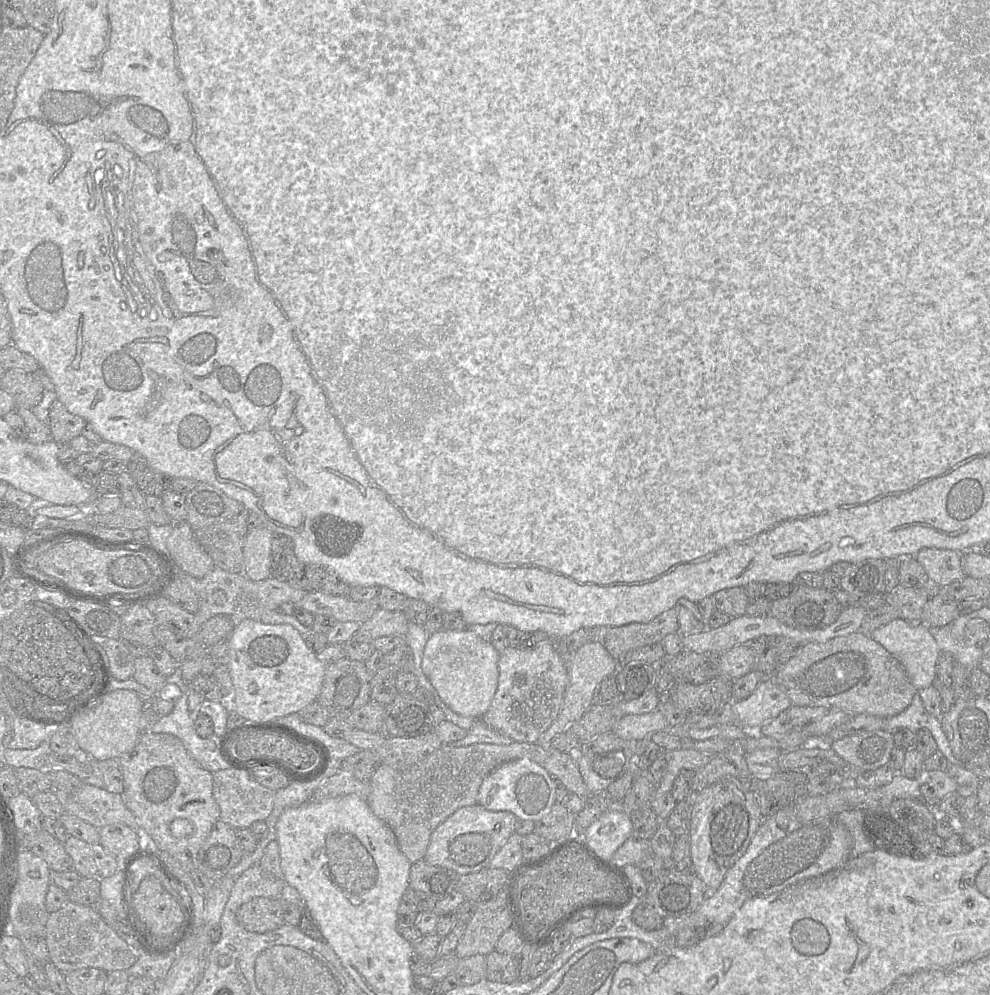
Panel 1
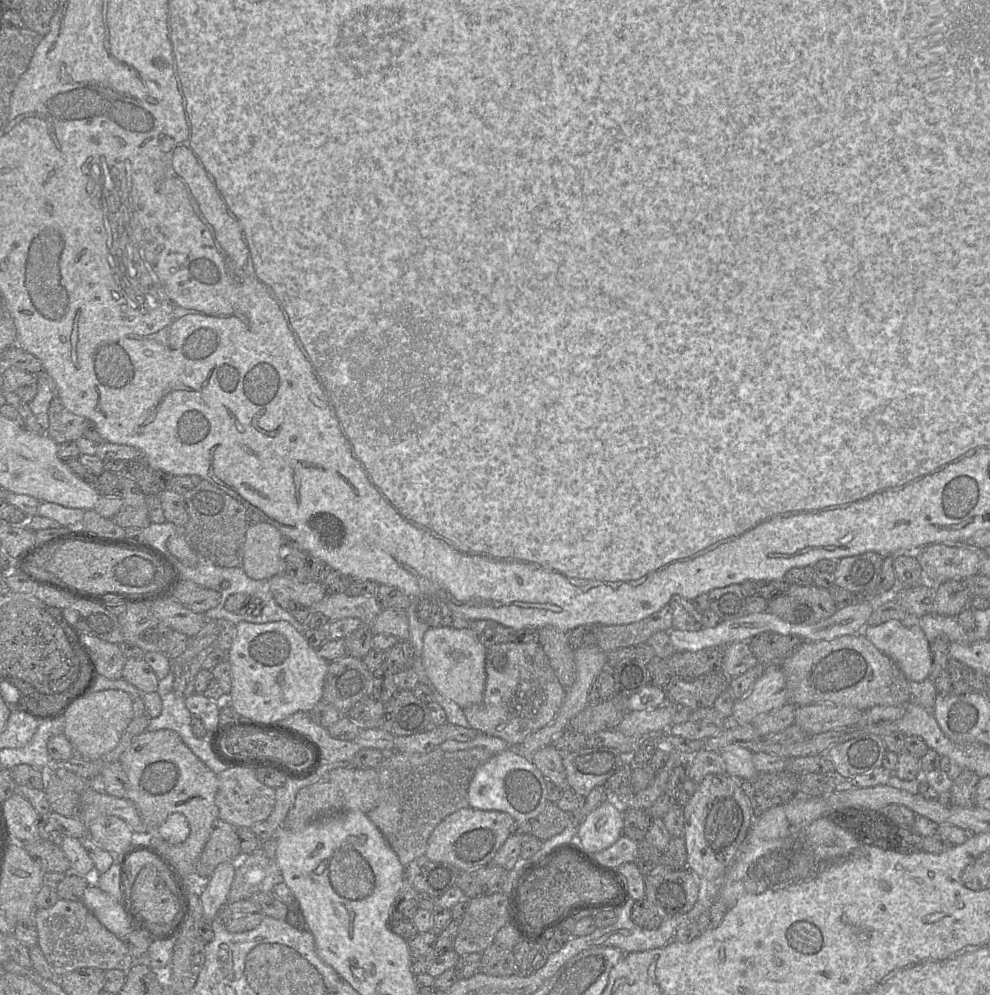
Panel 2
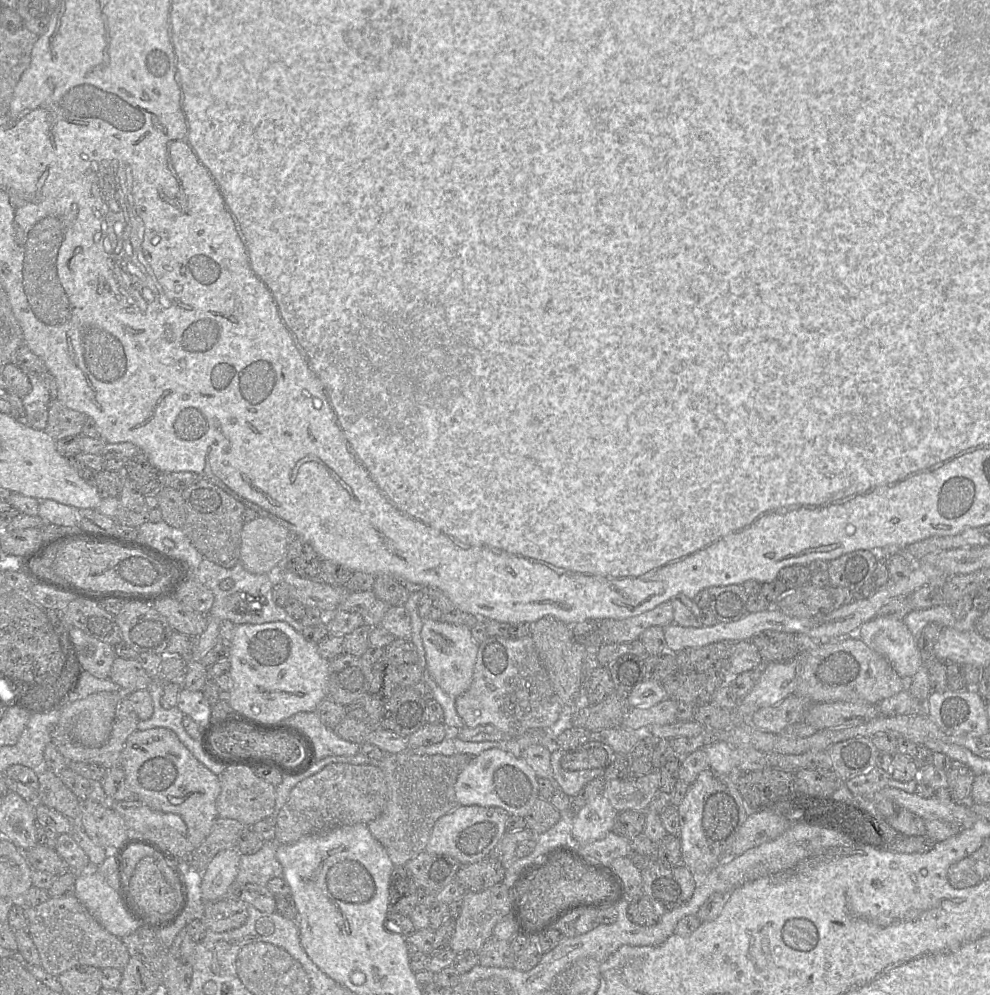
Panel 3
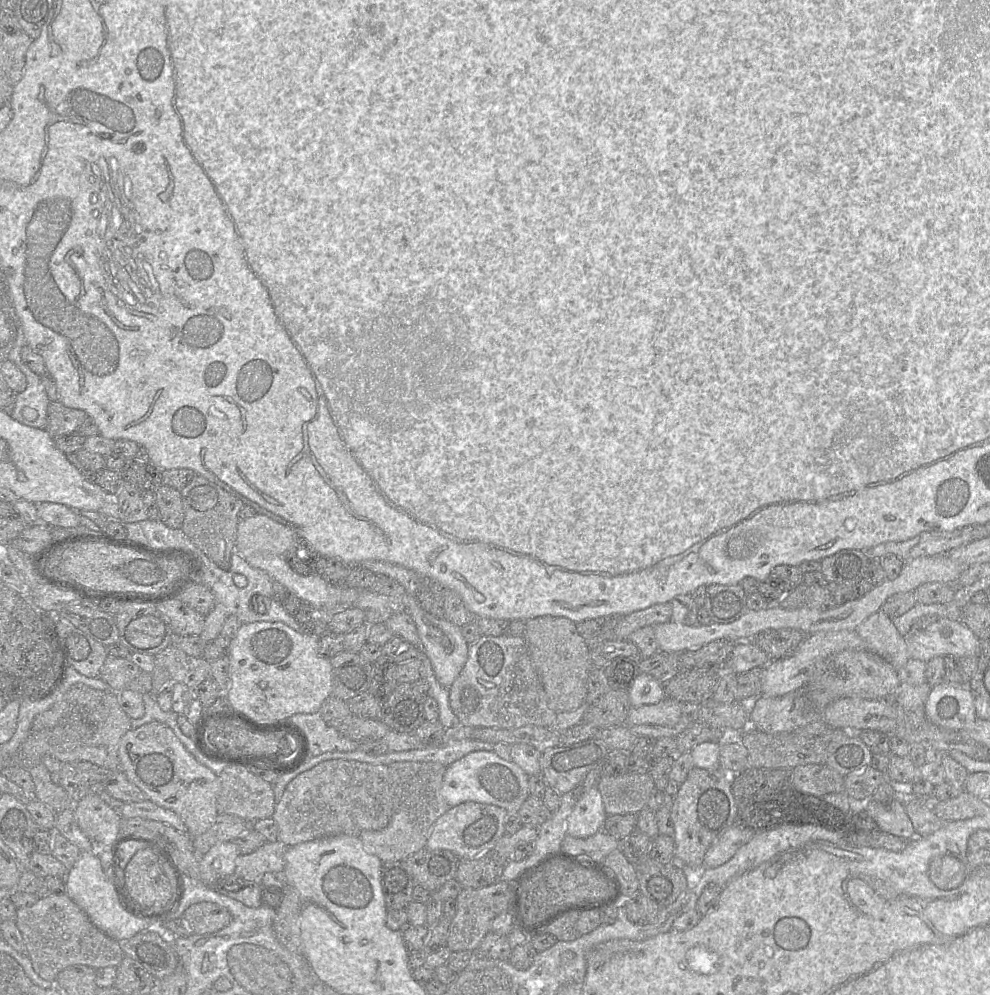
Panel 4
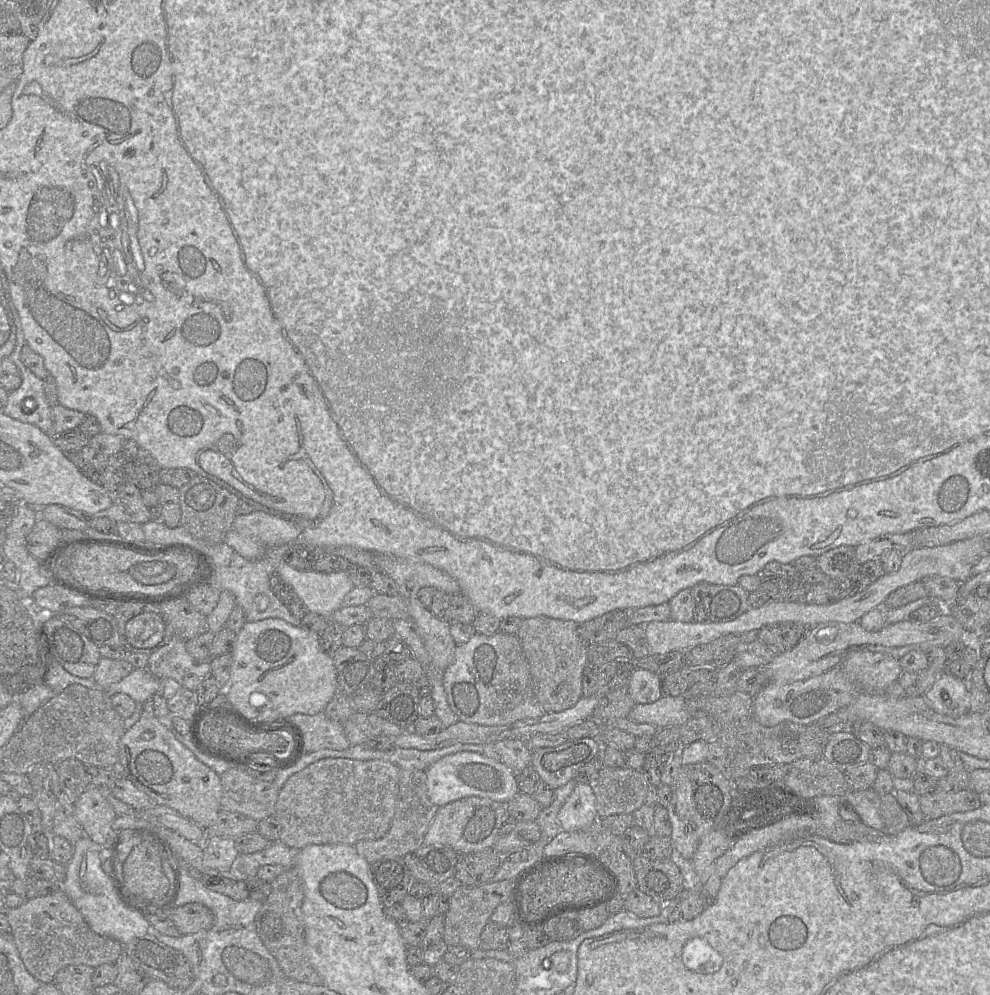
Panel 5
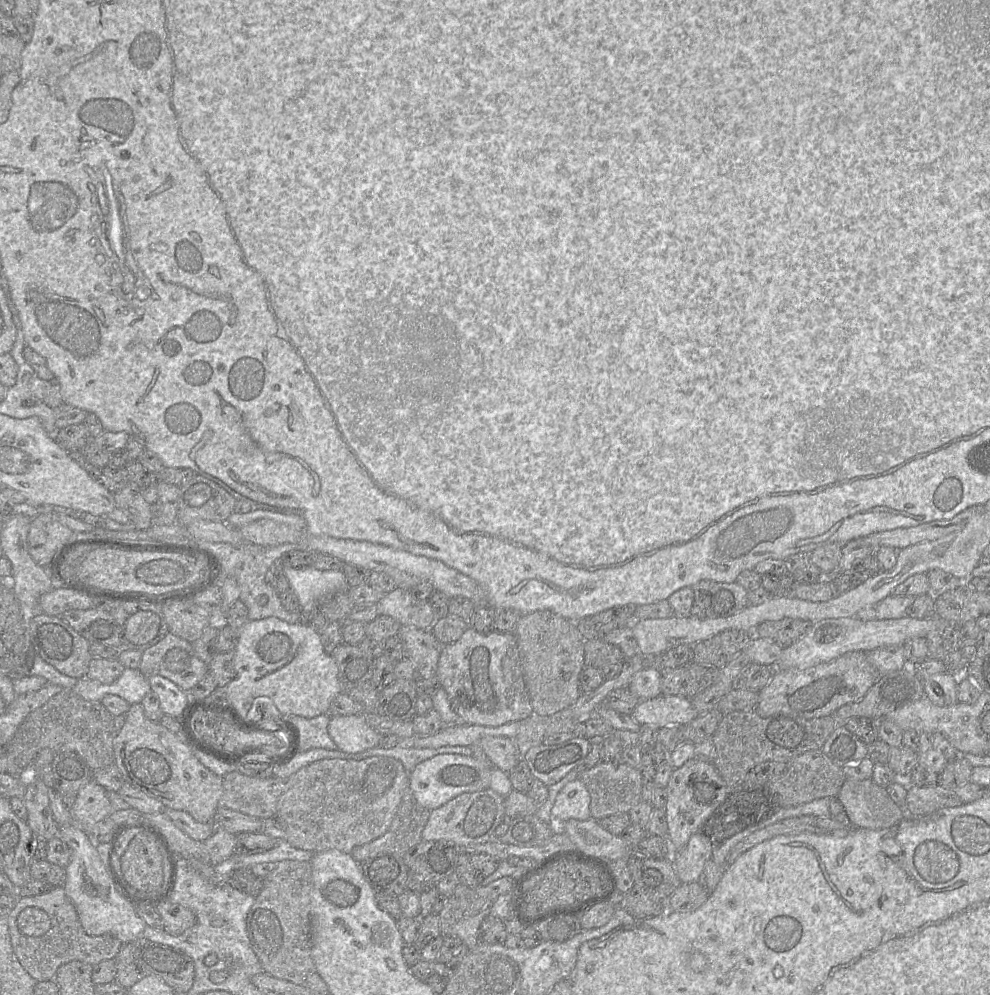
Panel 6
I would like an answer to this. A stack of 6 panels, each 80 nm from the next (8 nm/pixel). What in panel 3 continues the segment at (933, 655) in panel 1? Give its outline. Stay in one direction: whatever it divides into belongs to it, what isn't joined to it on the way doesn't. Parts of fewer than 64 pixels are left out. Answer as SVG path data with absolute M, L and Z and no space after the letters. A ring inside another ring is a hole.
M878 615L864 623L856 636L886 658L900 678L914 675L923 665L917 640L903 621Z

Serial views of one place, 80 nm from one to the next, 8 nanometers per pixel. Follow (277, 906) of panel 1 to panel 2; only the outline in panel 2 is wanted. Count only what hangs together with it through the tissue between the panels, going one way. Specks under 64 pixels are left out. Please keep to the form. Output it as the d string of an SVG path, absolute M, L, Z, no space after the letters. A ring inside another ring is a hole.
M249 899L227 903L217 916L230 932L245 932L256 928L265 917L260 907Z

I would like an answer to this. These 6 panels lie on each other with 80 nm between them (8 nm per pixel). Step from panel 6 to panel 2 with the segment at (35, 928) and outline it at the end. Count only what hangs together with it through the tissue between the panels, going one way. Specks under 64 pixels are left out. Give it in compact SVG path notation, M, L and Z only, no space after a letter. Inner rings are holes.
M59 899L49 908L37 909L34 922L38 946L57 975L89 967L127 972L135 962L123 940L109 931L82 901Z

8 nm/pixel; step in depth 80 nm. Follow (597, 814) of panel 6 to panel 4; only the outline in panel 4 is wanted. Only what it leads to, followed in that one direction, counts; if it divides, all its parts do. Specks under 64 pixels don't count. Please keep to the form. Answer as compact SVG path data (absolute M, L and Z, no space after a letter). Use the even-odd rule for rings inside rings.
M625 772L616 776L603 776L597 789L601 794L607 816L638 814L647 807L656 789L649 774Z

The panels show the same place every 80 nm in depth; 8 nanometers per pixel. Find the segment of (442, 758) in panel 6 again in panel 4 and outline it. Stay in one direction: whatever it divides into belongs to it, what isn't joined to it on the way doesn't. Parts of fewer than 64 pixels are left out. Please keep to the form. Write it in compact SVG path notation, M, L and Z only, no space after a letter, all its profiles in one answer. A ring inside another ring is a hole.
M475 751L446 767L441 795L450 807L472 801L495 805L508 813L517 813L530 795L528 777L517 764L500 758L493 751Z

